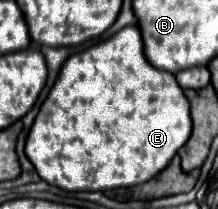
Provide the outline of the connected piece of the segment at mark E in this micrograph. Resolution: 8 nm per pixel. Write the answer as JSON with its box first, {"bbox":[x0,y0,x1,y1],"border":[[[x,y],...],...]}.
{"bbox":[25,26,189,190],"border":[[[127,26],[81,54],[73,54],[61,68],[49,96],[29,130],[25,154],[41,180],[63,190],[111,190],[137,186],[157,176],[175,152],[189,140],[189,102],[173,74],[153,68],[143,54],[137,26]]]}

